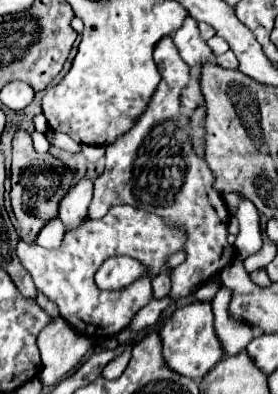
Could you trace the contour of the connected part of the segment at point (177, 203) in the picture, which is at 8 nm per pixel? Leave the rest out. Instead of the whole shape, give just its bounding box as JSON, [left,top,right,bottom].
[87,37,235,297]

